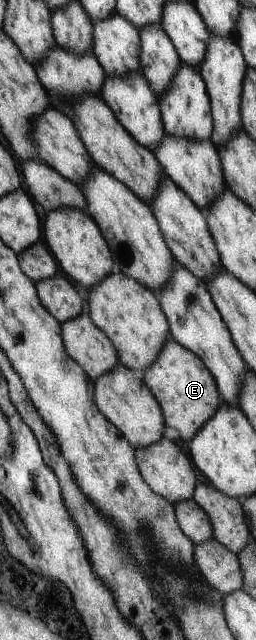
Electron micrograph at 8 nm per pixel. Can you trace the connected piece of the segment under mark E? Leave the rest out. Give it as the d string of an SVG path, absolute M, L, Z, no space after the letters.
M172 337L168 338L156 362L145 370L144 378L148 388L152 389L153 394L159 399L168 426L178 430L183 443L190 442L191 438L196 437L203 426L220 410L215 375L208 370L199 355L194 354Z

